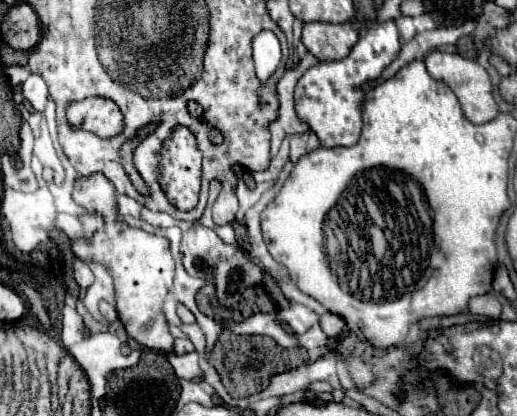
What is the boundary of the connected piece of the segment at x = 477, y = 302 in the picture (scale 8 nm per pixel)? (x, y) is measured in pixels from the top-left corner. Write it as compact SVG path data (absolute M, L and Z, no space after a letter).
M482 294L482 296L474 296L468 302L468 310L470 314L480 314L480 316L488 316L488 318L500 318L500 302L494 294Z

